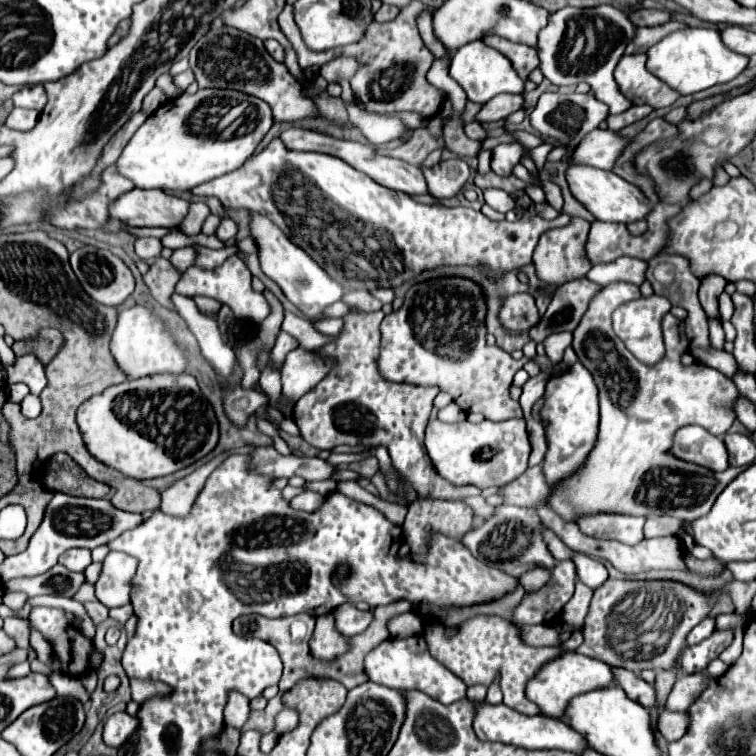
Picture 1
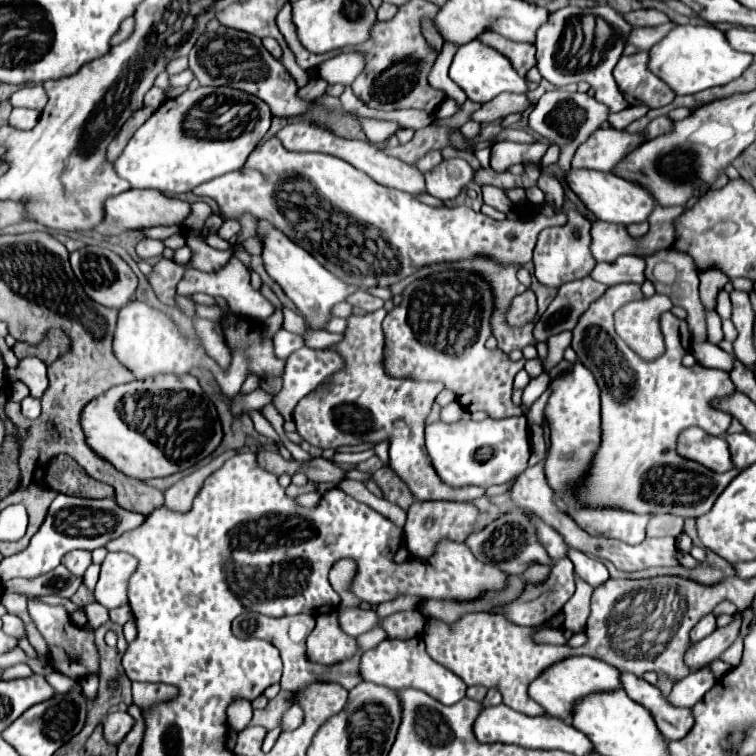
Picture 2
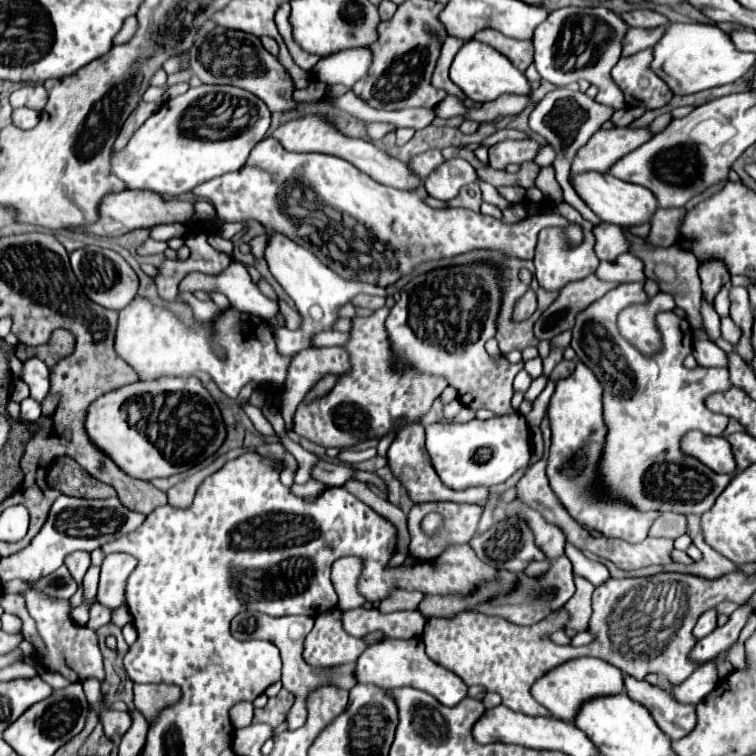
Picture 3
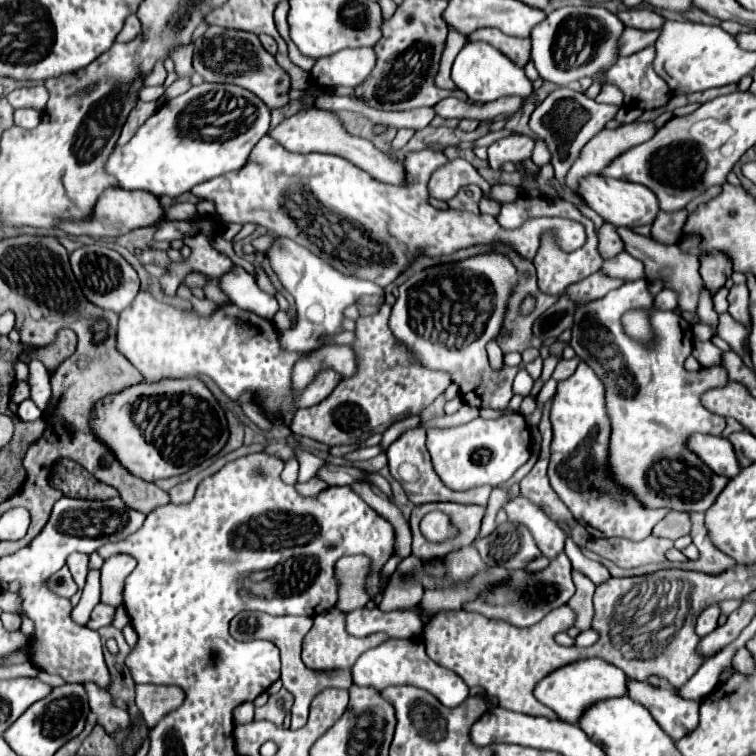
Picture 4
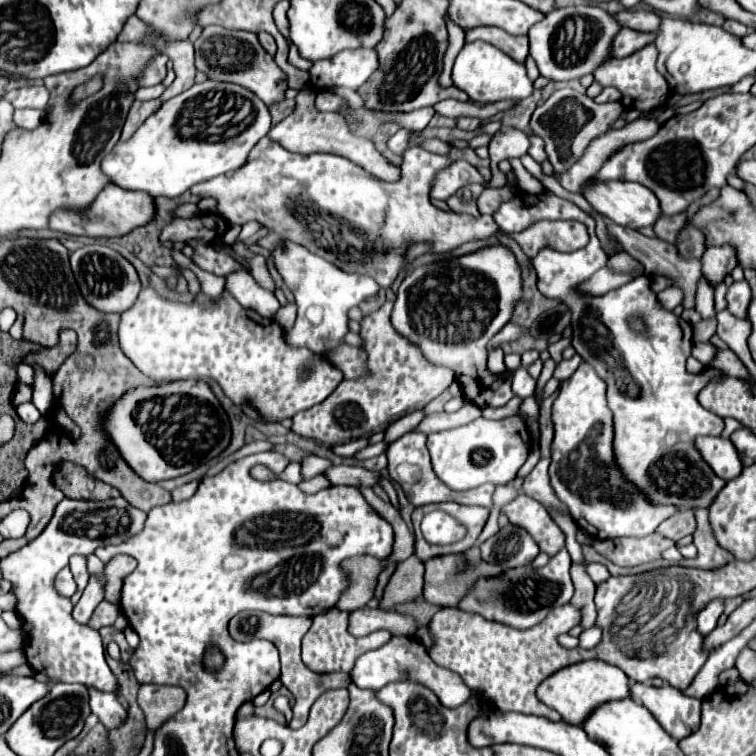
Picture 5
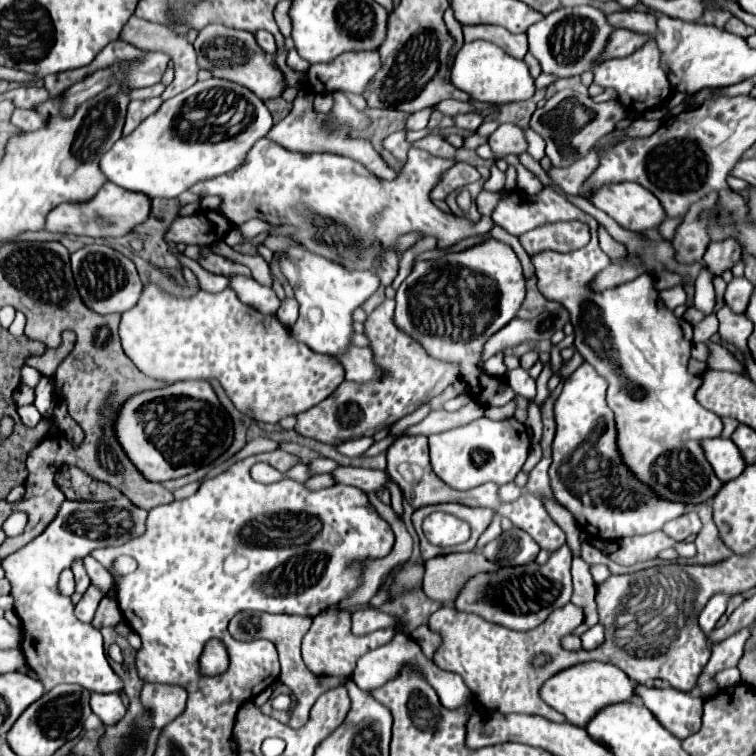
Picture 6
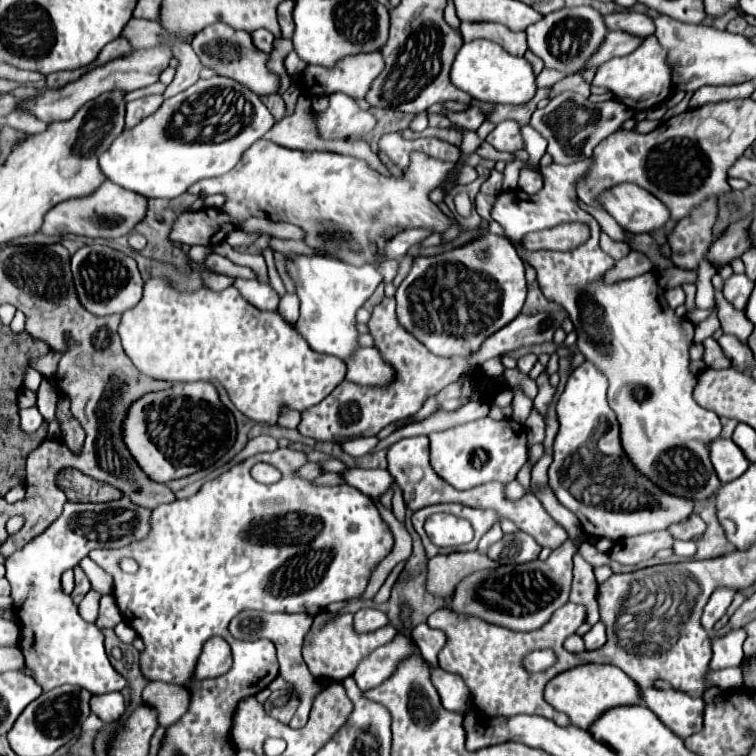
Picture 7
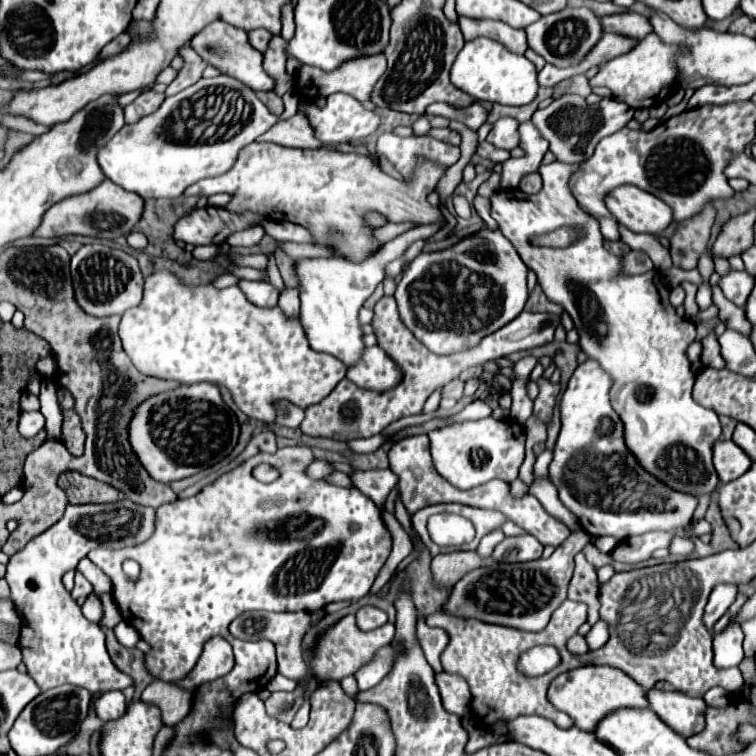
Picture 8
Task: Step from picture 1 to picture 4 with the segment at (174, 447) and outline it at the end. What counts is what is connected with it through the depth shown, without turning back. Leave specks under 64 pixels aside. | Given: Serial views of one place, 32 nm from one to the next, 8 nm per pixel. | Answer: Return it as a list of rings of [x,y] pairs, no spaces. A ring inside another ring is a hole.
[[[198,378],[136,384],[100,400],[92,412],[92,432],[138,478],[156,482],[180,476],[216,456],[228,442],[228,422],[218,400]]]

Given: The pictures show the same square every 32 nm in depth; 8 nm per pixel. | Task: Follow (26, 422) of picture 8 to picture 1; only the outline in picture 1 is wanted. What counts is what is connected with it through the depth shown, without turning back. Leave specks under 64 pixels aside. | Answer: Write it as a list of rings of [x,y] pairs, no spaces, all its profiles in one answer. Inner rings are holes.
[[[28,394],[28,396],[20,402],[20,406],[22,406],[22,414],[24,414],[26,418],[36,418],[36,416],[40,416],[40,398],[38,398],[38,396]]]

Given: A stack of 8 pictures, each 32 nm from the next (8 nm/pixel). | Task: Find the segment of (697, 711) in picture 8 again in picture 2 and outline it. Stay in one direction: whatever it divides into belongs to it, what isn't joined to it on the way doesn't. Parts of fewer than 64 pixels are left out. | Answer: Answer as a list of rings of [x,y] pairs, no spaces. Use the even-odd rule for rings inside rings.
[[[622,672],[620,680],[622,680],[622,688],[626,690],[626,694],[652,712],[660,732],[668,740],[680,740],[680,738],[684,738],[692,730],[692,724],[694,724],[692,708],[674,706],[660,692],[660,688],[648,684],[642,678],[630,676],[628,672]]]

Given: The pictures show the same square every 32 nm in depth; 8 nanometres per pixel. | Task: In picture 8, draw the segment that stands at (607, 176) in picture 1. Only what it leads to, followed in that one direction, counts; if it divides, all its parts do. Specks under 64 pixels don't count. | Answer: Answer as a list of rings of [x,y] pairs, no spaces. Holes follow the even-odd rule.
[[[620,186],[606,198],[608,210],[632,232],[660,234],[672,220],[672,208],[660,198],[636,188]]]

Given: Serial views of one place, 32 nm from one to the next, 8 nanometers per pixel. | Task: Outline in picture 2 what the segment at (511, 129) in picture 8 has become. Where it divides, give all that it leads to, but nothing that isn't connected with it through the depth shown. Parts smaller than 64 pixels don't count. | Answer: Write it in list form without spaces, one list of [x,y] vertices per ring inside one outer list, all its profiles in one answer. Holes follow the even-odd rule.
[[[500,142],[490,148],[490,166],[496,172],[508,170],[512,164],[524,162],[540,162],[540,156],[546,152],[548,144],[534,142],[534,144],[520,144],[520,142]]]

